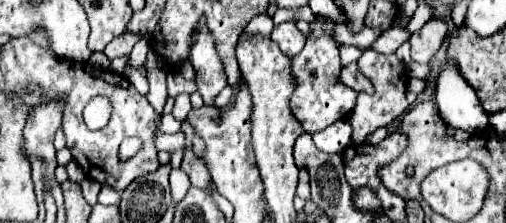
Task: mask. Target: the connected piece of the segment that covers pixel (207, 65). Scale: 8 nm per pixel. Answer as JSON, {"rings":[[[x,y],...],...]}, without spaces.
{"rings":[[[202,16],[198,24],[200,24],[200,28],[192,36],[188,60],[196,70],[194,82],[198,86],[198,92],[204,98],[204,104],[212,104],[216,94],[220,94],[220,90],[228,86],[226,70],[224,70],[224,64],[216,50],[216,40],[206,26],[206,18]]]}

